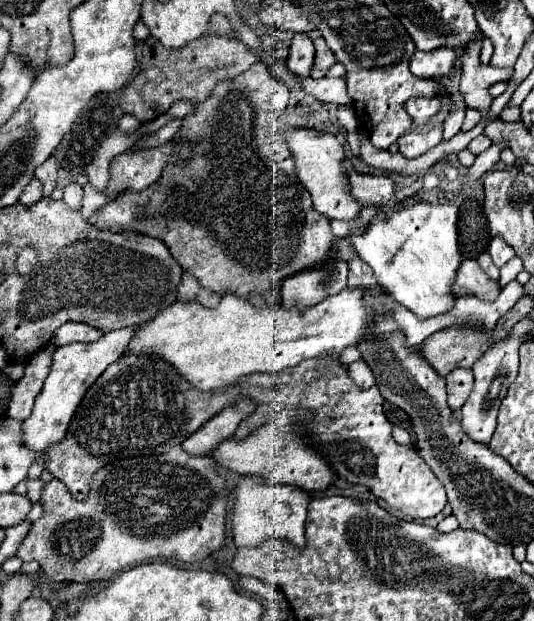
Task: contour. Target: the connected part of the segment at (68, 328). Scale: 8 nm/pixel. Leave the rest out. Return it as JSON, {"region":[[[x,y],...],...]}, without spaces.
{"region":[[[64,323],[56,333],[54,333],[54,345],[68,345],[68,343],[90,343],[102,337],[100,329],[94,329],[84,323]]]}

